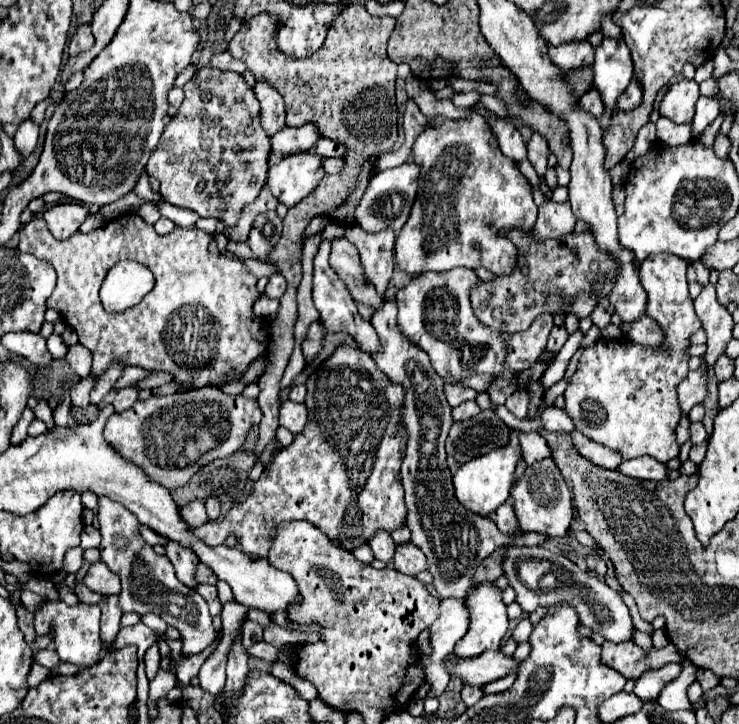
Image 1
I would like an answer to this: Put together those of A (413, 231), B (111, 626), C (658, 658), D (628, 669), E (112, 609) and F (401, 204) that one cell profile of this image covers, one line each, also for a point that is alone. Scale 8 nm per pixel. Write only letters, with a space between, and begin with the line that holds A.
A
B E
C D
F

